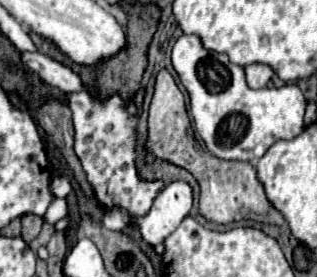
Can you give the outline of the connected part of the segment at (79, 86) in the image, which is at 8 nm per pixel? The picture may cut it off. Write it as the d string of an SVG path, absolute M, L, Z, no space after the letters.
M21 53L23 63L35 71L47 85L63 91L63 93L81 93L87 89L83 79L67 65L43 55L43 53Z

